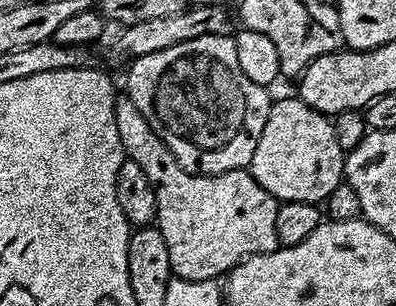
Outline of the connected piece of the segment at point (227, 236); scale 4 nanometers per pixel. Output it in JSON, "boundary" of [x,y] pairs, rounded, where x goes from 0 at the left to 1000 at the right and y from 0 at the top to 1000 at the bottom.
{"boundary":[[[316,333],[298,343],[293,425],[303,425],[303,477],[313,477],[323,533],[346,542],[374,578],[374,595],[384,595],[384,621],[394,621],[394,732],[419,794],[439,902],[518,915],[604,830],[689,824],[712,797],[707,752],[697,752],[712,667],[702,641],[646,582],[639,546],[545,569],[465,556],[465,542],[424,503],[424,477],[384,438],[384,412],[354,386],[343,346]]]}

